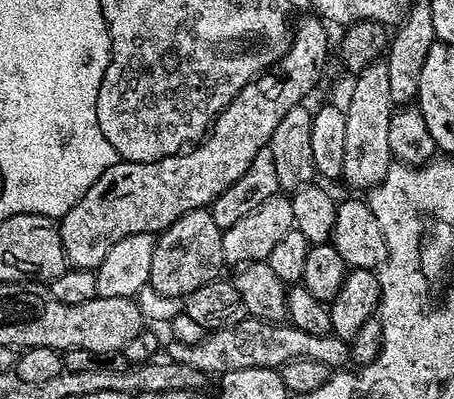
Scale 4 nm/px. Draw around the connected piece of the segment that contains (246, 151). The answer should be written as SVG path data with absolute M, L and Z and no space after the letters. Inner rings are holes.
M321 18L306 19L297 24L290 48L276 66L259 75L253 83L245 87L228 106L218 114L213 127L197 145L191 146L178 155L169 155L151 163L128 163L119 161L113 163L102 176L88 189L88 193L79 201L67 215L60 220L62 240L66 249L67 260L75 267L96 269L104 261L108 249L124 237L132 237L136 233L154 235L167 231L184 213L201 211L209 208L256 161L256 153L267 150L268 144L276 133L280 121L285 114L303 102L305 95L317 85L326 71L326 62L330 59L330 35L326 32L327 24Z

